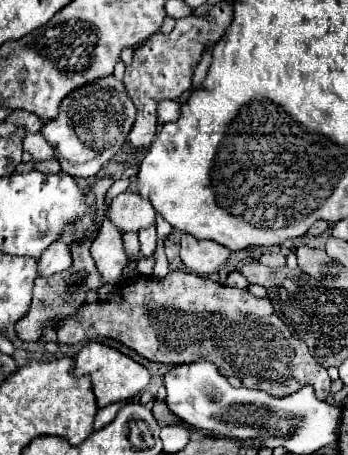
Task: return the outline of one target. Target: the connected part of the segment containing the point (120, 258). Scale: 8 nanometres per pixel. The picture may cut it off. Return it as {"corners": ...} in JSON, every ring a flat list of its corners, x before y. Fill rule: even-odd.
{"corners":[[104,202,104,220,98,238,92,242,92,258,96,262,98,272,104,278,104,284,118,282,118,278,124,274,124,268,128,266,126,254,122,248,122,234,114,224,108,220,108,202]]}

